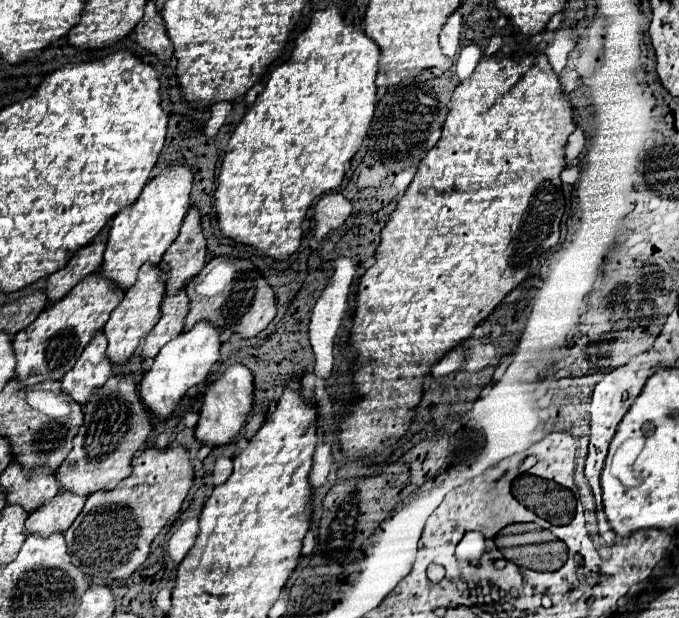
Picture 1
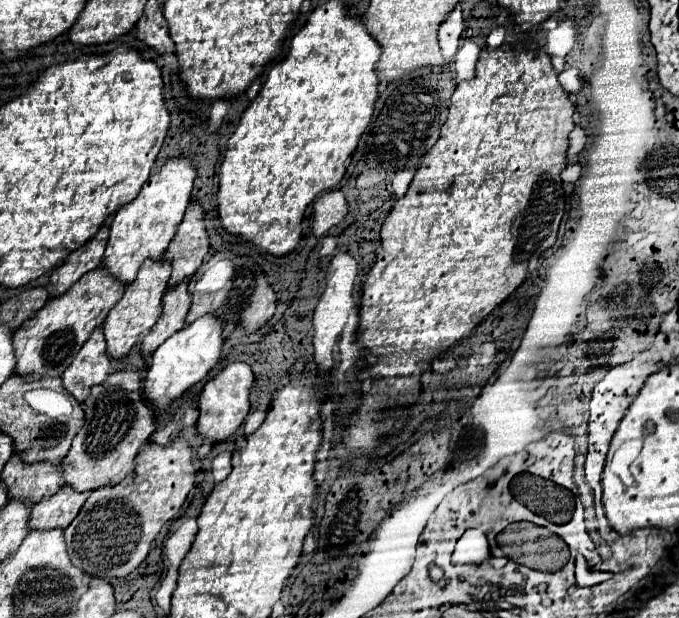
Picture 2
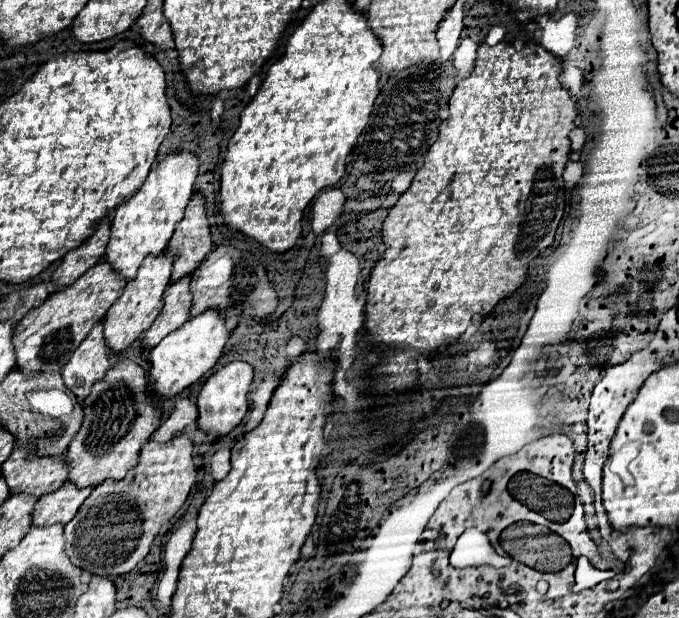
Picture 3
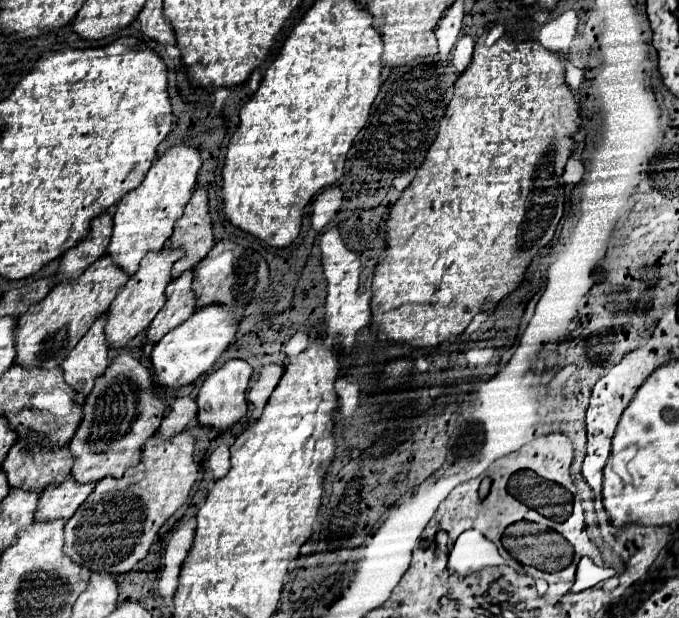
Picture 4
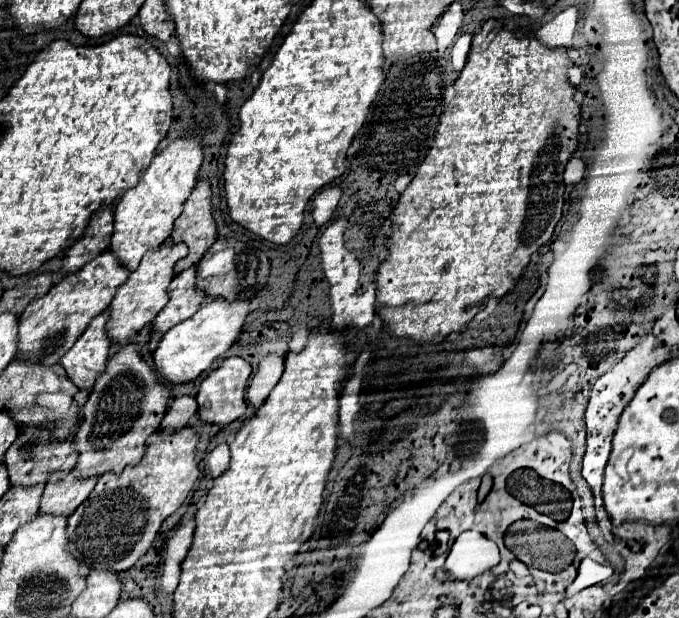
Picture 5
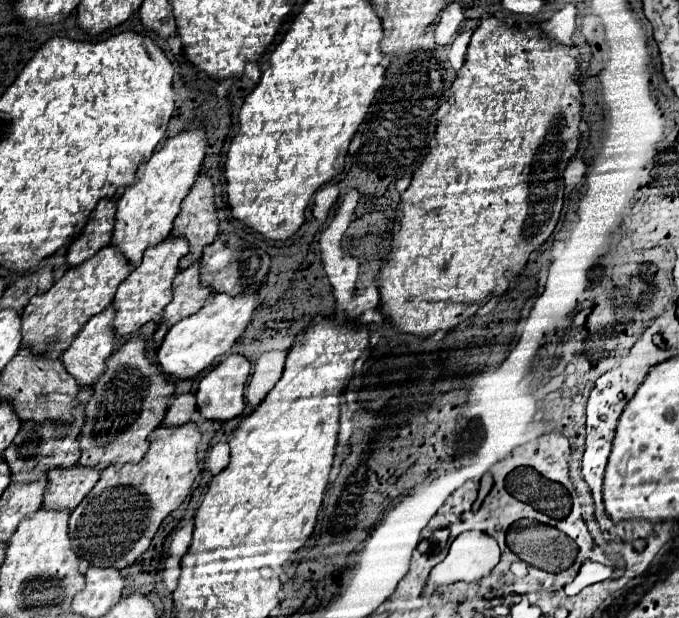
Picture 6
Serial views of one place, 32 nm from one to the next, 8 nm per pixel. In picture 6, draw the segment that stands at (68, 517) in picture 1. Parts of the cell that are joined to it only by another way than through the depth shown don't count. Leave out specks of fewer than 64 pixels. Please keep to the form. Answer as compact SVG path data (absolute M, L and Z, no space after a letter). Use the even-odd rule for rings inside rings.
M80 464L72 468L52 468L48 472L50 484L48 494L44 494L46 508L66 508L74 510L90 488L98 482L98 468L82 468Z

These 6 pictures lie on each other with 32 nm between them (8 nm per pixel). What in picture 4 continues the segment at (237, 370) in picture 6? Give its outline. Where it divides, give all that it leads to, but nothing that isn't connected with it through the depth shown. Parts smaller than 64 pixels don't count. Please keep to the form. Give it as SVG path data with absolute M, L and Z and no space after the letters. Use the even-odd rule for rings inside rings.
M228 360L224 362L216 372L208 374L206 380L202 382L202 388L198 392L198 420L202 426L214 426L218 430L226 430L230 428L234 422L238 422L246 410L246 390L248 390L248 382L252 376L252 366L244 360Z

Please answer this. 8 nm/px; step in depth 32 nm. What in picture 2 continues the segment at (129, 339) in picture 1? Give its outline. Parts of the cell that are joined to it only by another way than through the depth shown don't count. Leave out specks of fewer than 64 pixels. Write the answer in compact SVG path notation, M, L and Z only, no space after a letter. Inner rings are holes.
M144 260L144 264L138 270L138 278L130 284L126 284L124 296L116 302L116 306L110 310L106 322L104 322L104 336L108 342L108 354L112 358L122 358L130 352L130 348L156 324L160 312L162 312L162 296L168 288L170 278L170 260Z

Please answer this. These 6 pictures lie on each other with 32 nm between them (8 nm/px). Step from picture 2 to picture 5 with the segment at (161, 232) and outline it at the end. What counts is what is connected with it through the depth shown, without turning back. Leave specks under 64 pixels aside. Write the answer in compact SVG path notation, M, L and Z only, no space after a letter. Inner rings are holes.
M188 134L172 140L162 152L152 158L150 166L140 174L140 182L134 188L126 190L116 202L110 250L116 252L120 262L126 264L130 270L138 268L144 252L158 248L172 234L172 224L180 216L182 204L190 196L198 180L202 158L204 146L200 136Z

